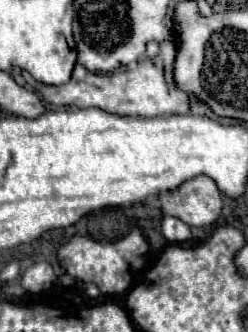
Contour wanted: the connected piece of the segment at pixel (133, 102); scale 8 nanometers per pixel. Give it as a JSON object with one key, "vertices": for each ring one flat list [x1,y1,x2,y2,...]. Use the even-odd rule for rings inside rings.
{"vertices":[[165,41,161,43,161,55,155,59,137,63,137,69,115,73,115,75,105,75,105,73,91,73,77,63,69,83,59,85,59,87,45,87,39,83,33,83,33,87,43,95,47,103,53,103,53,105,77,105,79,109,99,107,107,113,133,115,133,117,135,115,137,117,157,117,157,115,167,115,167,113,169,115,187,113,189,95,173,83,173,75,169,71,173,63,173,53,175,53,175,45,171,41]]}

